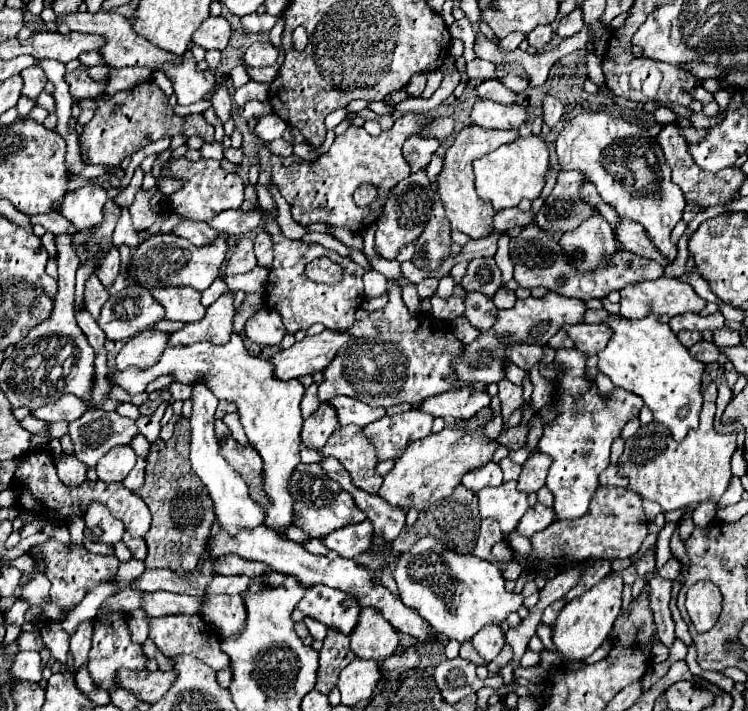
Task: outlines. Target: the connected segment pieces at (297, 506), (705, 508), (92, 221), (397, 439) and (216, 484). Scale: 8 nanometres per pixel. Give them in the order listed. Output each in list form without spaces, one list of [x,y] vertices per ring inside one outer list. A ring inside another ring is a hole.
[[[300,463],[298,469],[294,469],[294,477],[290,477],[290,493],[294,493],[294,525],[310,537],[322,539],[334,529],[342,529],[366,519],[366,515],[354,505],[352,497],[336,481],[326,477],[318,463]]]
[[[704,501],[702,505],[696,505],[694,513],[692,513],[692,521],[696,527],[706,527],[716,515],[716,503]]]
[[[86,183],[74,191],[68,191],[62,203],[62,215],[68,217],[76,231],[92,229],[102,221],[102,209],[108,201],[108,193],[98,183]]]
[[[410,409],[392,417],[380,417],[362,427],[362,433],[374,445],[380,461],[398,459],[412,441],[432,433],[432,417],[420,409]]]
[[[196,381],[192,385],[192,441],[190,441],[190,461],[196,475],[202,479],[202,483],[208,487],[208,493],[214,501],[216,517],[220,519],[220,525],[230,533],[236,535],[242,527],[256,527],[262,523],[262,509],[248,497],[248,487],[242,481],[242,477],[228,465],[228,461],[220,455],[218,439],[214,435],[214,411],[216,411],[218,399],[208,389],[204,381]]]

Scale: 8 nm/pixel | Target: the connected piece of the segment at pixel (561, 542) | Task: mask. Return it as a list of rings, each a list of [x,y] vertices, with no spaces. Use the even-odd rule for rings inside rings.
[[[598,489],[592,497],[588,513],[574,521],[554,521],[544,531],[534,533],[530,543],[534,547],[534,559],[561,567],[580,563],[590,557],[604,559],[630,558],[648,535],[642,499],[630,489]]]

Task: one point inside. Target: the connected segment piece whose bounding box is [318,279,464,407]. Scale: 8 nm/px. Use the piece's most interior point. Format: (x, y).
(401, 357)

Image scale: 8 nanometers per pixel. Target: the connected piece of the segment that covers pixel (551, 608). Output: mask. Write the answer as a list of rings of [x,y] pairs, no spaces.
[[[560,599],[560,601],[552,603],[552,605],[548,605],[548,607],[544,609],[542,623],[544,623],[544,625],[552,625],[552,623],[556,621],[556,617],[558,617],[558,613],[562,611],[562,607],[564,607],[564,605],[566,605],[566,601],[564,601],[564,599]]]

